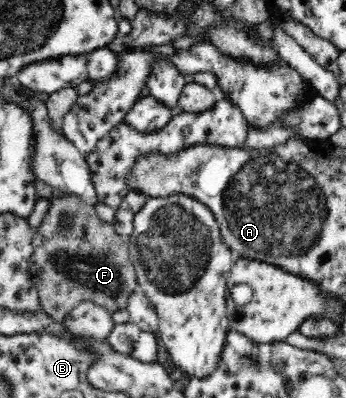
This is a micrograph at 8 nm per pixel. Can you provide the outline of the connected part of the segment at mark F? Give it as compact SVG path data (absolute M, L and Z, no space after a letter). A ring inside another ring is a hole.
M72 194L52 196L47 199L47 203L48 207L44 210L42 221L35 229L38 235L34 235L34 249L29 262L29 271L34 279L41 309L60 323L66 321L66 317L78 303L95 303L106 308L111 314L126 309L130 292L138 287L134 268L127 257L129 236L114 234L111 223L98 219L93 206L78 196ZM64 215L70 217L68 229L61 229L59 225L60 218Z

